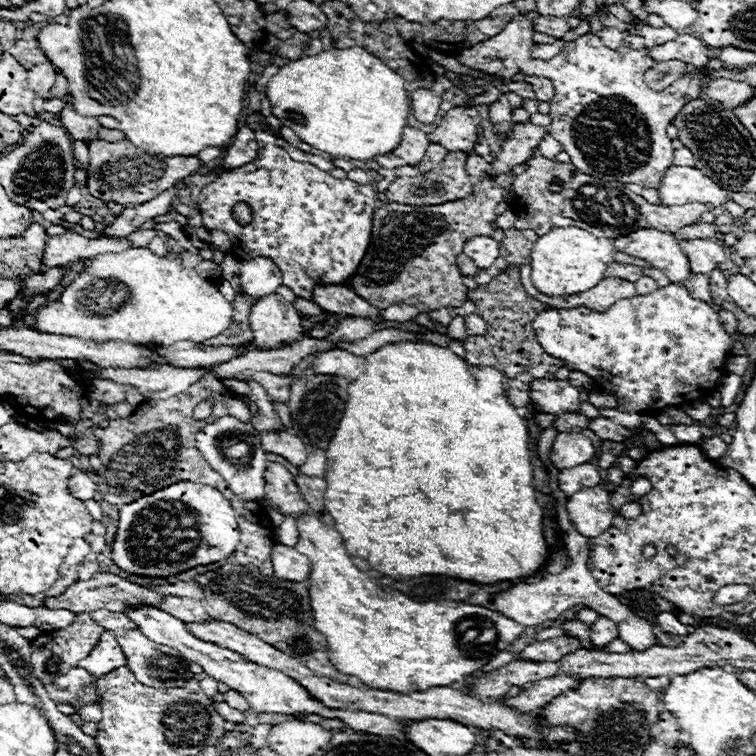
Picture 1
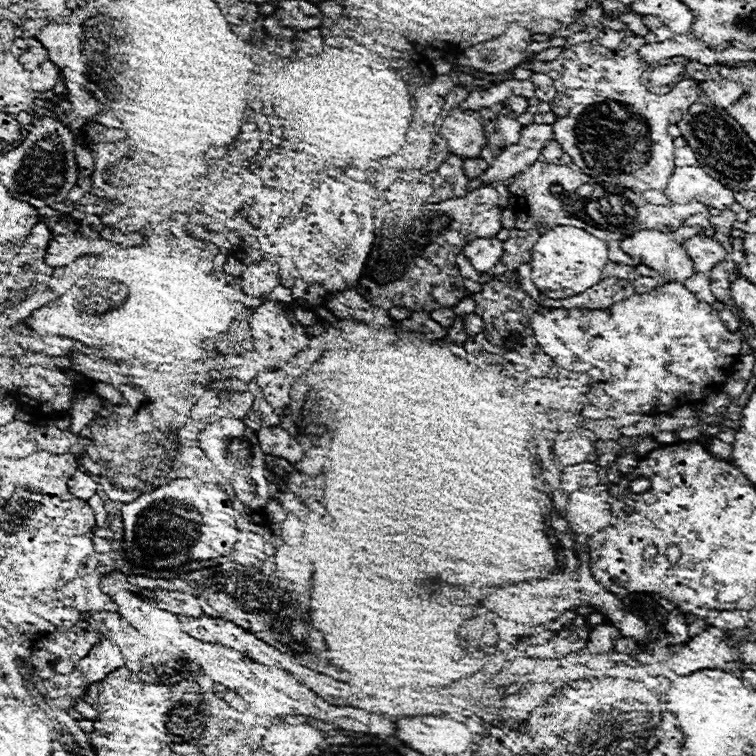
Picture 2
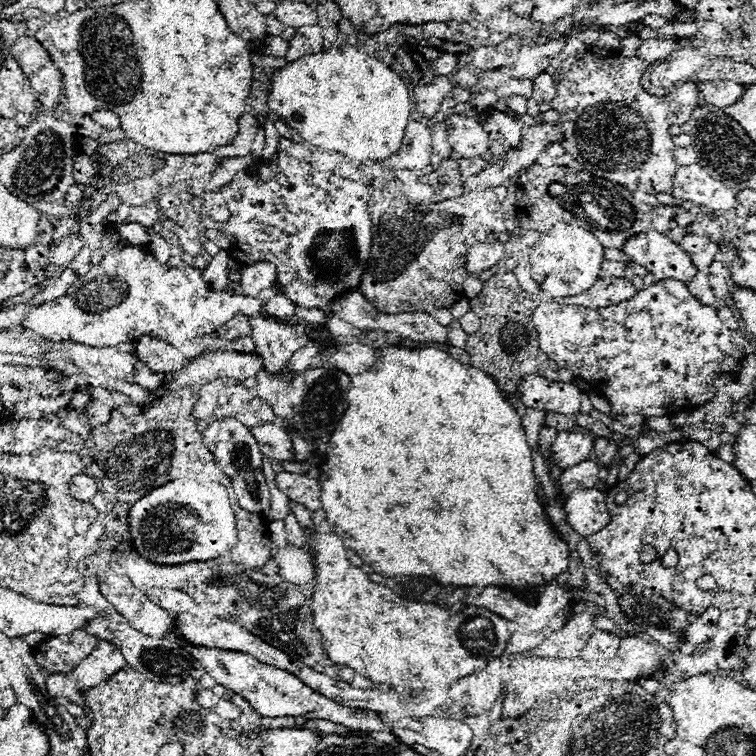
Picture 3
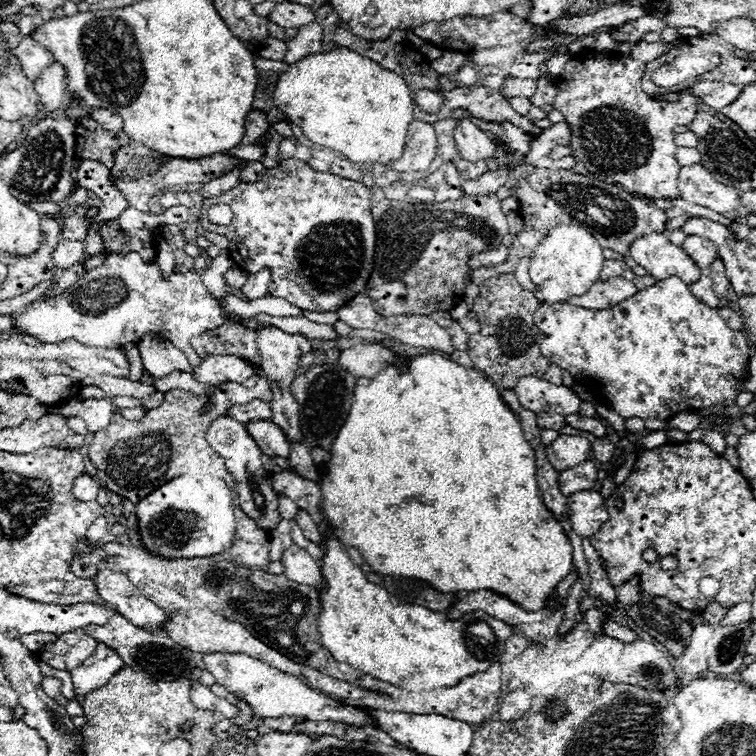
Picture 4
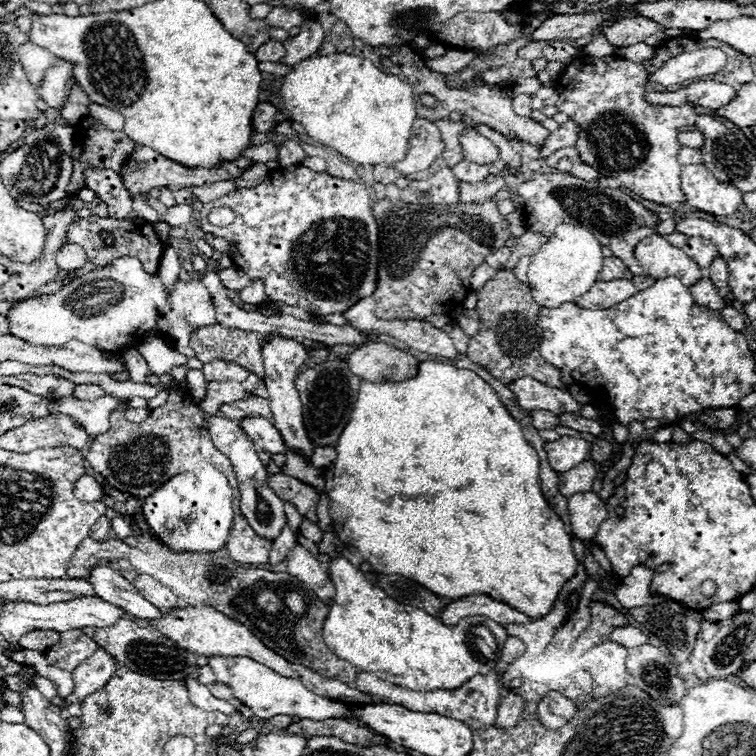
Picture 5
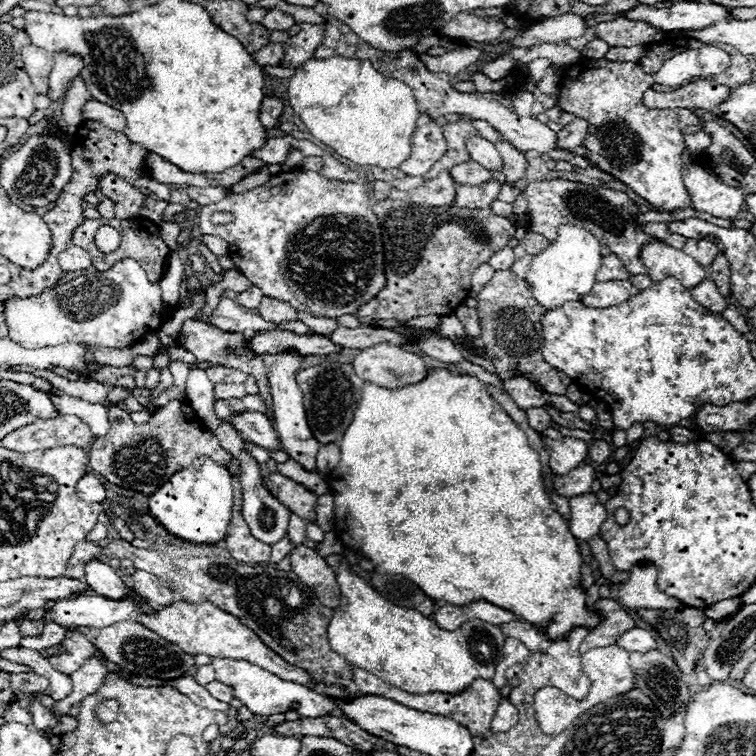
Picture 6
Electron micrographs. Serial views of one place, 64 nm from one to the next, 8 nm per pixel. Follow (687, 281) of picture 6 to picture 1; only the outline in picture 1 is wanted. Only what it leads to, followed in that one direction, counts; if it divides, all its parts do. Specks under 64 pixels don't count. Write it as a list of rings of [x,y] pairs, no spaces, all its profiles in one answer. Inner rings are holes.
[[[640,228],[636,232],[630,232],[628,236],[620,236],[614,240],[614,246],[618,252],[624,252],[634,258],[642,258],[650,262],[654,268],[664,270],[664,274],[670,278],[670,282],[684,280],[684,276],[690,276],[688,258],[680,248],[680,242],[666,232],[654,230],[654,228]]]

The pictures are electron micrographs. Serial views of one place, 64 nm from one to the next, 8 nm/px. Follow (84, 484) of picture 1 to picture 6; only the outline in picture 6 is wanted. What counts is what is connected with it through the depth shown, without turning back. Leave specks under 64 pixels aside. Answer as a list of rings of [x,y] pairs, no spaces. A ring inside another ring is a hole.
[[[86,474],[76,484],[76,496],[80,496],[82,500],[88,500],[88,502],[104,502],[106,500],[106,490],[96,476]]]

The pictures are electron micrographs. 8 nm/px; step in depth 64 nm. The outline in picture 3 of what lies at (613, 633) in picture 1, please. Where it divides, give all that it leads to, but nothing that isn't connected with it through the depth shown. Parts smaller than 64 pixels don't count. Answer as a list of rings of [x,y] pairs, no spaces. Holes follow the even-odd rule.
[[[596,630],[588,644],[582,650],[582,658],[588,662],[596,662],[596,664],[604,664],[606,660],[614,658],[618,654],[618,646],[620,646],[620,636],[616,634],[608,634],[604,630]]]

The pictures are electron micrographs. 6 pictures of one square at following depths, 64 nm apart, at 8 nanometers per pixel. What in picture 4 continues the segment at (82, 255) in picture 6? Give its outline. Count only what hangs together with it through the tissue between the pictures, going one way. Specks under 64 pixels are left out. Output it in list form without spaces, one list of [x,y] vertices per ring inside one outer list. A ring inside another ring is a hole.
[[[62,238],[56,246],[56,250],[52,252],[52,262],[56,268],[66,270],[82,260],[82,252],[84,252],[84,246],[80,240],[64,240]]]

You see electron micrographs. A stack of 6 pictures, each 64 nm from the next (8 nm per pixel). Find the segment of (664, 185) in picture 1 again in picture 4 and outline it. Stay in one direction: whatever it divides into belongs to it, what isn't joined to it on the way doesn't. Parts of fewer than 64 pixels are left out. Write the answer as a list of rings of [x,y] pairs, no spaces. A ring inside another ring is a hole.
[[[684,166],[678,174],[680,198],[710,208],[718,214],[736,212],[740,206],[740,192],[732,186],[720,184],[704,166]]]

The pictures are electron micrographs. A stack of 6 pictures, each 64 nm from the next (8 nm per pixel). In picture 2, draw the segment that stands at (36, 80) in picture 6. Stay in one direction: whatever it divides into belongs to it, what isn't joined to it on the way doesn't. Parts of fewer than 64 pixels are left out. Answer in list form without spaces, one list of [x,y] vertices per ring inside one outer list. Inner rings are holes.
[[[14,38],[10,52],[18,58],[18,62],[26,68],[32,70],[38,64],[42,64],[44,60],[48,60],[44,46],[36,40],[36,38]]]

